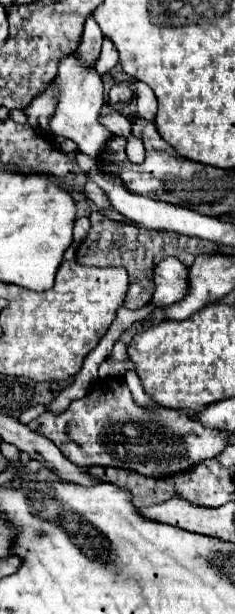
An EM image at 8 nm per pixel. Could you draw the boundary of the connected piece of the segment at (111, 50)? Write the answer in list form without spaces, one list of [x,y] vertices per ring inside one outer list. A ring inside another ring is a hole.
[[[103,37],[103,39],[105,41],[103,41],[103,47],[101,47],[101,55],[99,55],[97,63],[95,63],[95,69],[101,75],[105,75],[107,71],[111,71],[119,63],[119,53],[117,53],[115,45],[111,45],[111,41],[107,41],[107,37]]]

